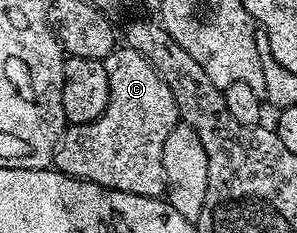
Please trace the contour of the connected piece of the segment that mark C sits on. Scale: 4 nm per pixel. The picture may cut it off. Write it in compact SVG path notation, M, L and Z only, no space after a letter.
M115 47L102 62L108 75L110 98L108 107L92 123L70 125L54 148L53 168L58 172L75 177L81 181L91 181L116 191L124 191L132 195L145 197L162 197L166 192L166 176L164 175L164 139L168 139L168 131L179 124L176 99L172 99L172 91L164 79L136 51L129 47Z

